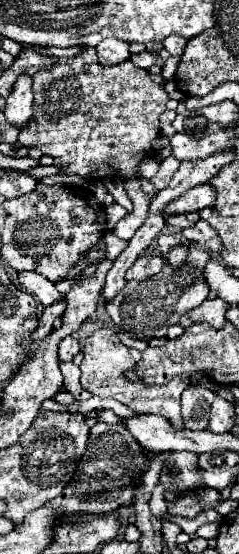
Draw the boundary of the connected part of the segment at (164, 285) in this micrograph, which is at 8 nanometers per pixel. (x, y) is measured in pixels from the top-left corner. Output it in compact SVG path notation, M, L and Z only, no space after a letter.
M188 246L188 258L184 266L174 268L168 262L164 262L164 268L156 276L144 282L126 282L124 290L120 290L120 294L112 302L104 304L110 320L118 324L124 332L128 332L132 338L150 340L166 336L168 326L178 324L184 312L200 306L208 298L210 288L204 280L204 268L208 260L208 252Z

